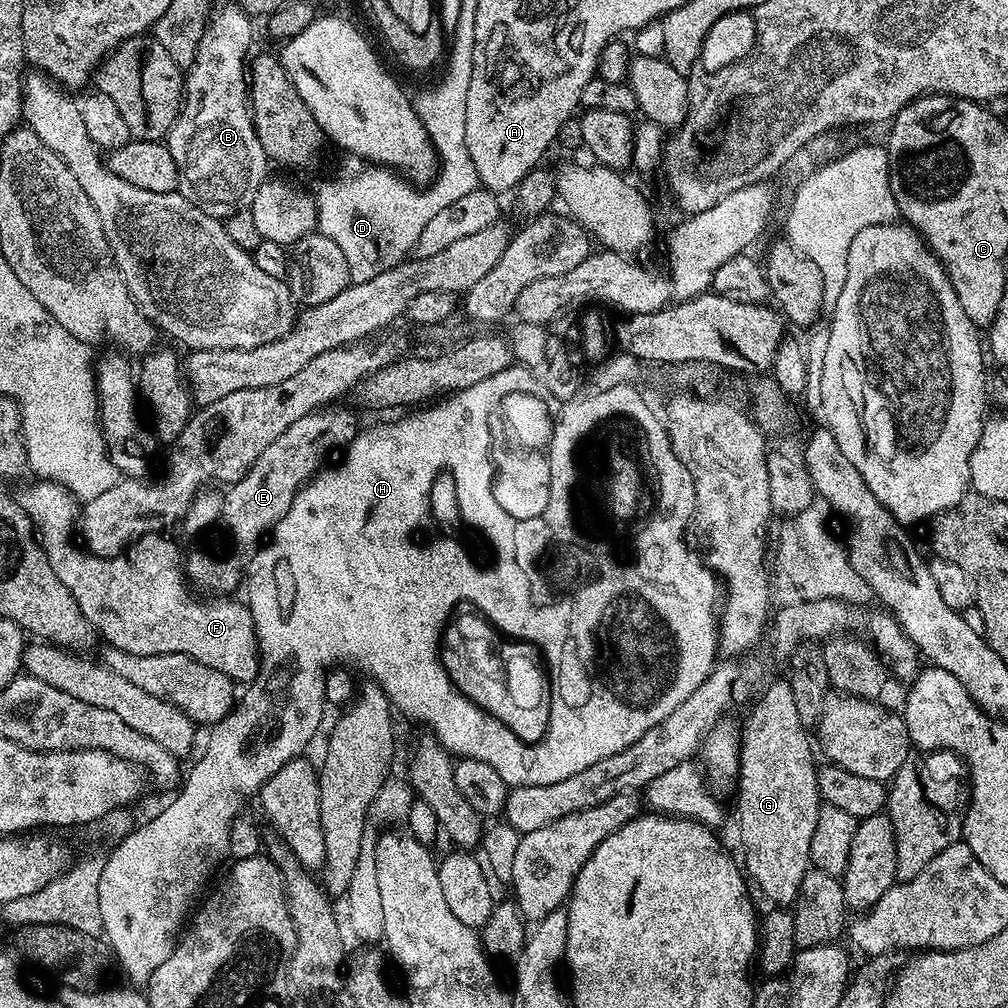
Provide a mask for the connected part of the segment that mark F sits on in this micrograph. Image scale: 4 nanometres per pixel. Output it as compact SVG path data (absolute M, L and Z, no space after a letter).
M37 479L34 480L34 483L24 487L19 493L17 492L16 499L32 520L35 535L38 537L41 547L44 548L46 558L49 559L50 566L54 568L54 572L57 574L59 581L73 595L74 601L78 604L78 609L85 615L85 618L92 624L96 632L103 639L104 636L108 639L107 643L111 647L117 648L118 650L126 650L126 654L134 654L135 656L145 656L146 654L186 654L187 656L193 656L200 664L205 664L214 670L218 670L222 674L226 674L233 682L240 682L240 680L244 680L243 682L251 682L255 680L257 674L260 672L260 643L256 637L256 627L254 626L252 611L248 609L247 603L240 601L239 604L238 601L232 600L236 598L204 598L208 600L199 600L195 596L197 593L193 591L189 581L186 579L186 573L182 567L182 552L180 556L180 548L174 541L167 540L164 534L160 532L147 532L146 535L140 536L134 543L128 545L126 551L121 555L115 556L114 558L93 556L91 552L82 550L81 545L74 539L74 529L78 524L78 501L61 484L54 484L51 480Z

